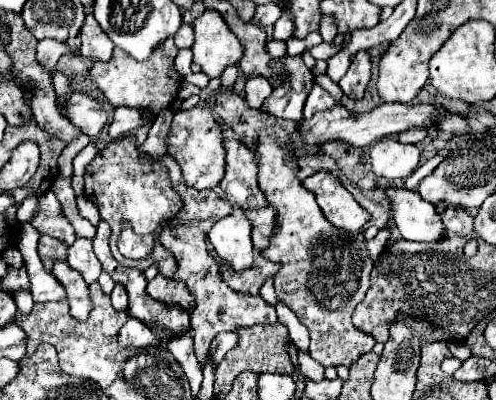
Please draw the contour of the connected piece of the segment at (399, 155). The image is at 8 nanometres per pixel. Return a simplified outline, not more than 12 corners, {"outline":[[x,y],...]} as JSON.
{"outline":[[383,138],[371,148],[373,172],[407,178],[419,164],[413,144]]}

